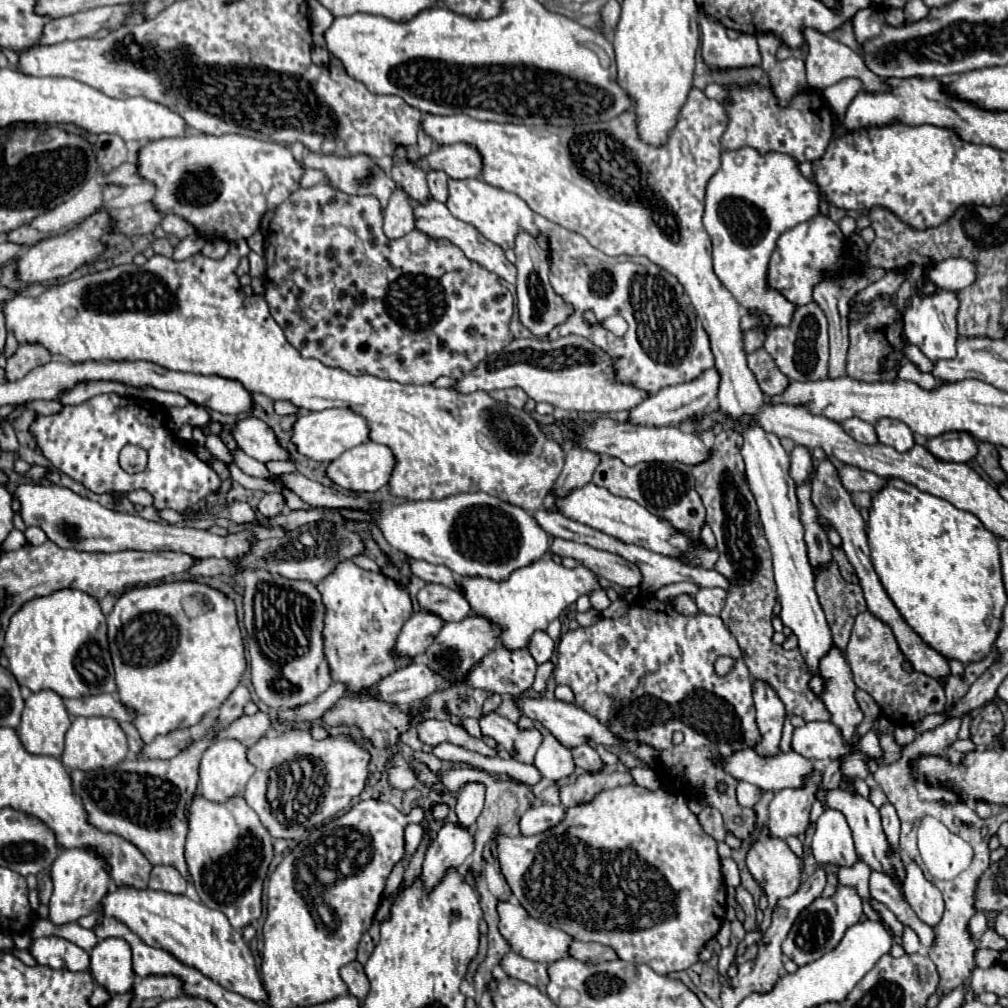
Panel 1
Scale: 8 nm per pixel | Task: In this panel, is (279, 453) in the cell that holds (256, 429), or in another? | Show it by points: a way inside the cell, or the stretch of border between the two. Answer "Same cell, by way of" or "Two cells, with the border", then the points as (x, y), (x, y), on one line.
Same cell, by way of (264, 445)

